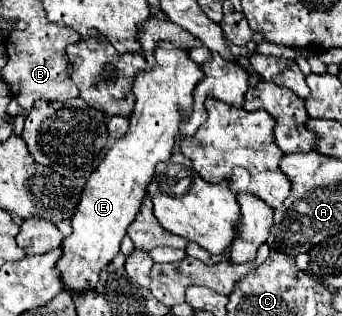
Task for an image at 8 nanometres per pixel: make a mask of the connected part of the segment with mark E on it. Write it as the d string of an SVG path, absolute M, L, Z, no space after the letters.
M160 41L156 45L154 59L156 59L156 65L150 71L138 73L134 79L132 93L134 93L136 101L134 101L134 111L130 115L130 129L122 139L118 139L110 147L110 151L106 153L106 157L98 165L98 169L86 181L82 199L78 203L74 217L72 217L72 235L66 237L62 243L62 257L58 259L56 269L60 273L64 289L72 297L84 293L86 289L94 289L100 281L100 271L120 253L120 243L126 235L128 225L134 221L136 213L140 211L142 197L146 195L146 187L150 185L150 181L154 177L154 167L160 161L168 161L168 157L172 155L176 137L180 133L180 123L186 121L188 119L186 115L190 115L190 111L192 111L192 91L194 91L196 83L204 77L202 67L190 59L188 49L174 47L170 41Z

